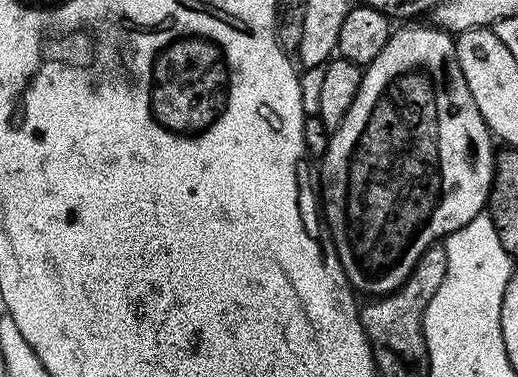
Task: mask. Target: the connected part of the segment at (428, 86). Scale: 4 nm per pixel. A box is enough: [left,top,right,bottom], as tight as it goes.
[322,25,494,297]

